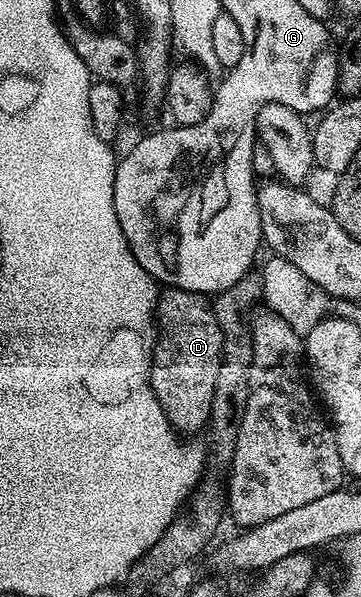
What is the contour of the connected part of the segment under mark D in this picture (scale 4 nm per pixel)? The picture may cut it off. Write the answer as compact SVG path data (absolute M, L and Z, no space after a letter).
M174 288L164 289L157 298L157 333L155 350L151 353L151 387L174 430L199 430L208 425L213 392L217 388L217 371L220 368L221 328L215 319L212 303L202 294Z

